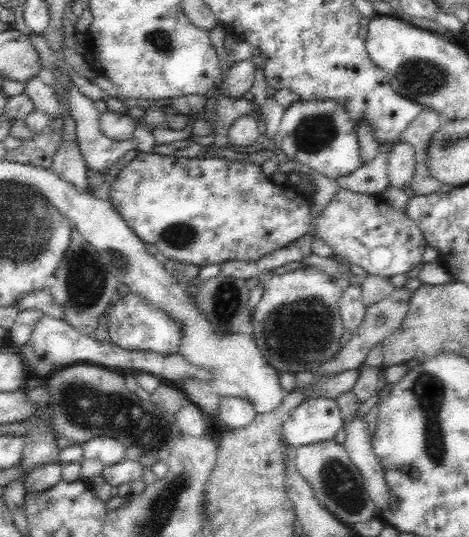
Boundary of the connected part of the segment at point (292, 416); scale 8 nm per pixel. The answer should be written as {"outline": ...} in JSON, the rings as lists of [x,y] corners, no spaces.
{"outline":[[[310,397],[301,402],[288,415],[282,425],[284,440],[290,448],[298,448],[312,443],[334,439],[334,435],[343,428],[341,410],[335,398]]]}

